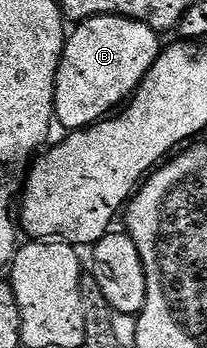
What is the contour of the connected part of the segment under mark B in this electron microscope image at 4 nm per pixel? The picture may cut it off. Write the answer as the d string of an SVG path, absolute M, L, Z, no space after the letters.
M92 16L89 20L81 20L71 29L70 35L64 41L64 53L56 75L54 90L54 120L64 130L79 130L91 128L99 124L113 110L119 109L142 83L144 76L154 66L161 54L161 37L150 26L125 16Z

